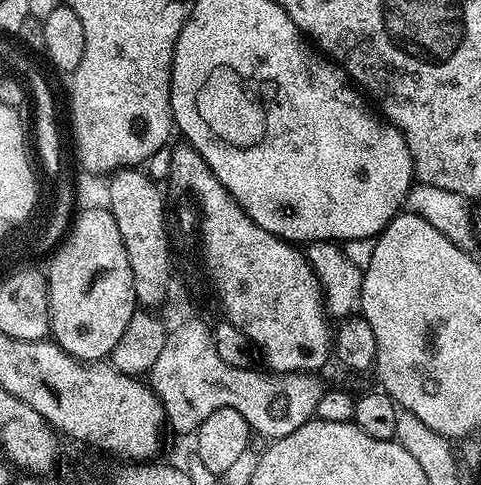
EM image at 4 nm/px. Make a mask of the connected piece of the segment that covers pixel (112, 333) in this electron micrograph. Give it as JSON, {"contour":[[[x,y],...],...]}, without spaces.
{"contour":[[[105,206],[79,210],[65,238],[49,256],[50,271],[45,272],[50,306],[50,335],[64,353],[83,361],[105,360],[116,349],[116,341],[128,329],[140,300],[132,285],[132,265],[128,265],[128,253],[124,253],[124,241],[116,225],[116,217]]]}

